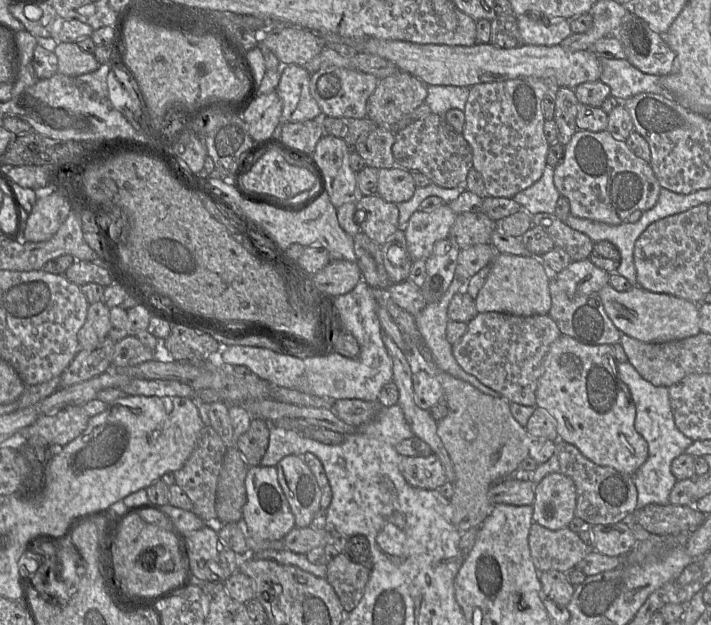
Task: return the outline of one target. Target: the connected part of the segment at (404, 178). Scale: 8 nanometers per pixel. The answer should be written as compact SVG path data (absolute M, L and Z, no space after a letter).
M402 167L378 170L377 194L387 202L398 204L408 201L416 188L412 173Z

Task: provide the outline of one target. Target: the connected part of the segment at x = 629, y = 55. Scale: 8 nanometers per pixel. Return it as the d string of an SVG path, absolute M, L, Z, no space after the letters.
M627 10L619 27L614 30L613 37L622 43L625 58L641 72L650 75L666 76L679 71L678 58L665 42L664 37L651 30L649 25L632 11Z

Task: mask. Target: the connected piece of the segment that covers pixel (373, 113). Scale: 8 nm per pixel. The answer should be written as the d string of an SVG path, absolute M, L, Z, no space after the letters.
M404 71L379 79L367 102L367 117L378 126L395 127L404 116L425 103L427 86Z

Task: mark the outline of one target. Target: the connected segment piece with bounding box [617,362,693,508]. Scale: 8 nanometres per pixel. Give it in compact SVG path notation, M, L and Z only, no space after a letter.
M618 362L618 373L628 386L636 406L635 429L648 443L649 456L632 475L638 492L637 508L648 504L670 504L670 492L677 482L671 470L672 461L693 443L676 426L671 409L669 387L655 386L645 380L629 362Z

